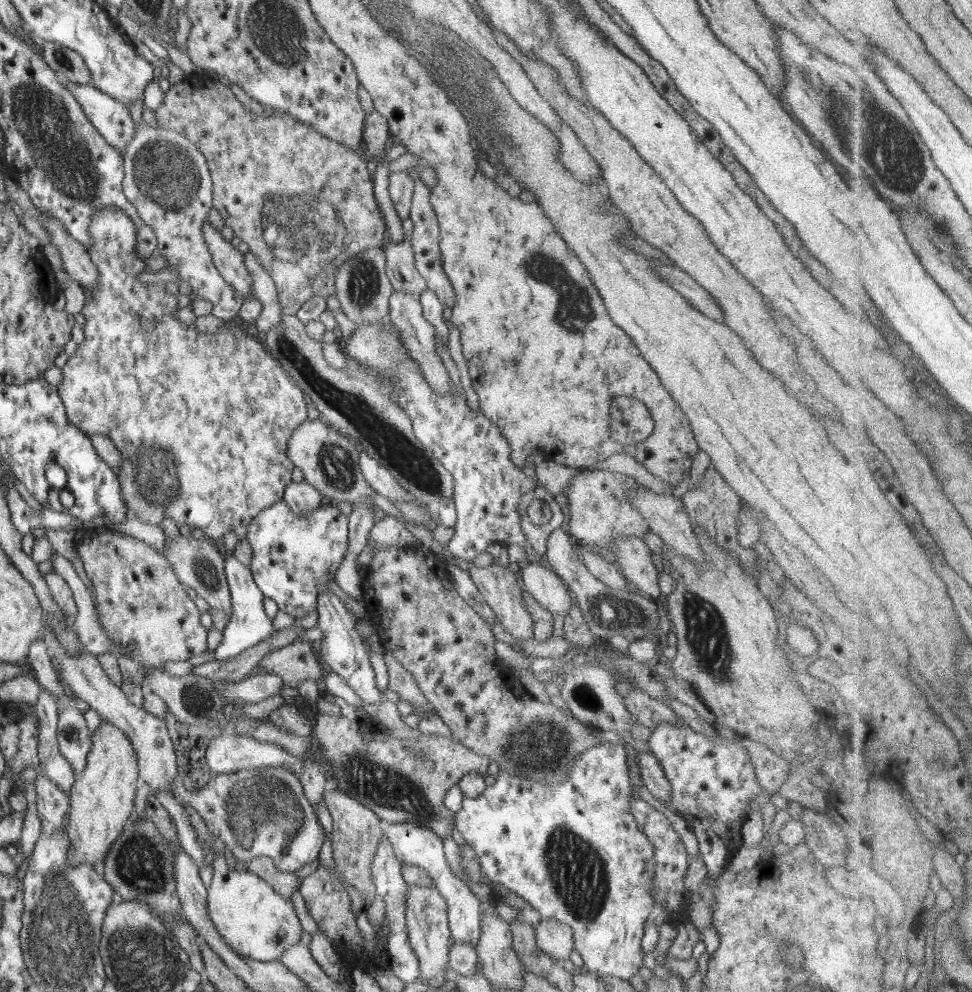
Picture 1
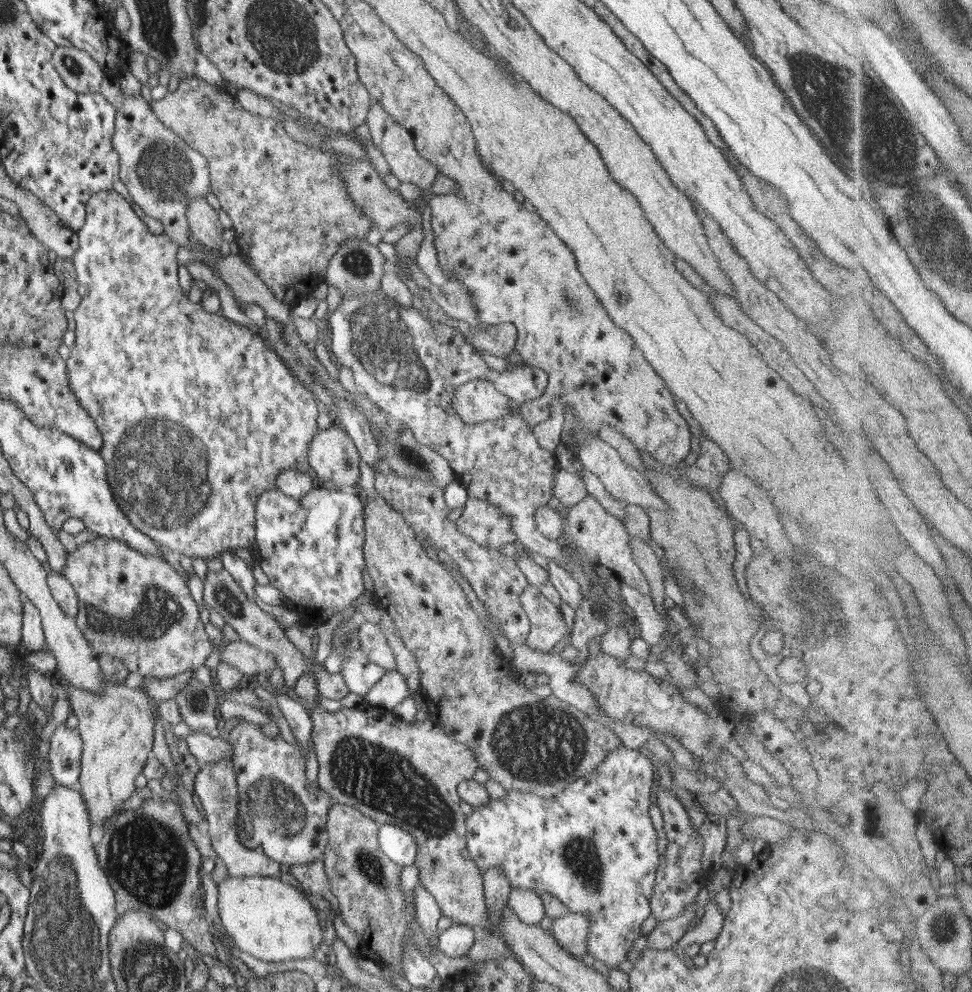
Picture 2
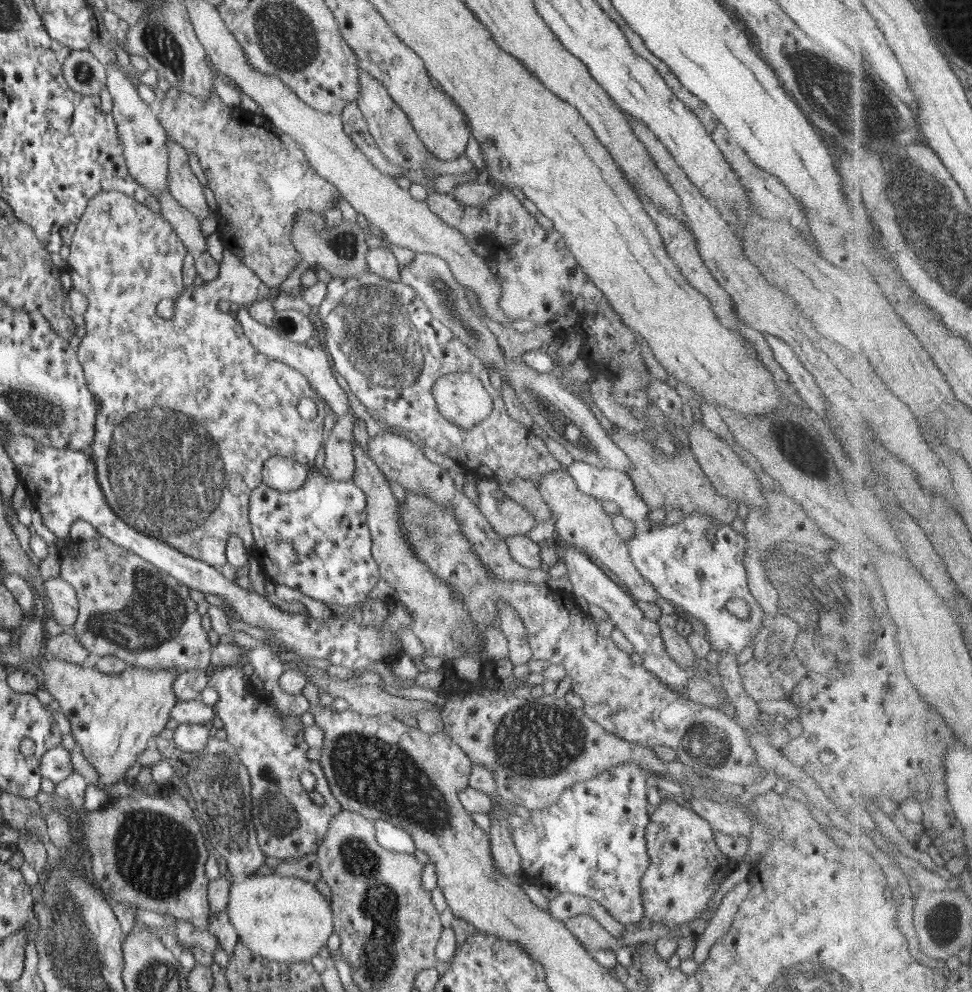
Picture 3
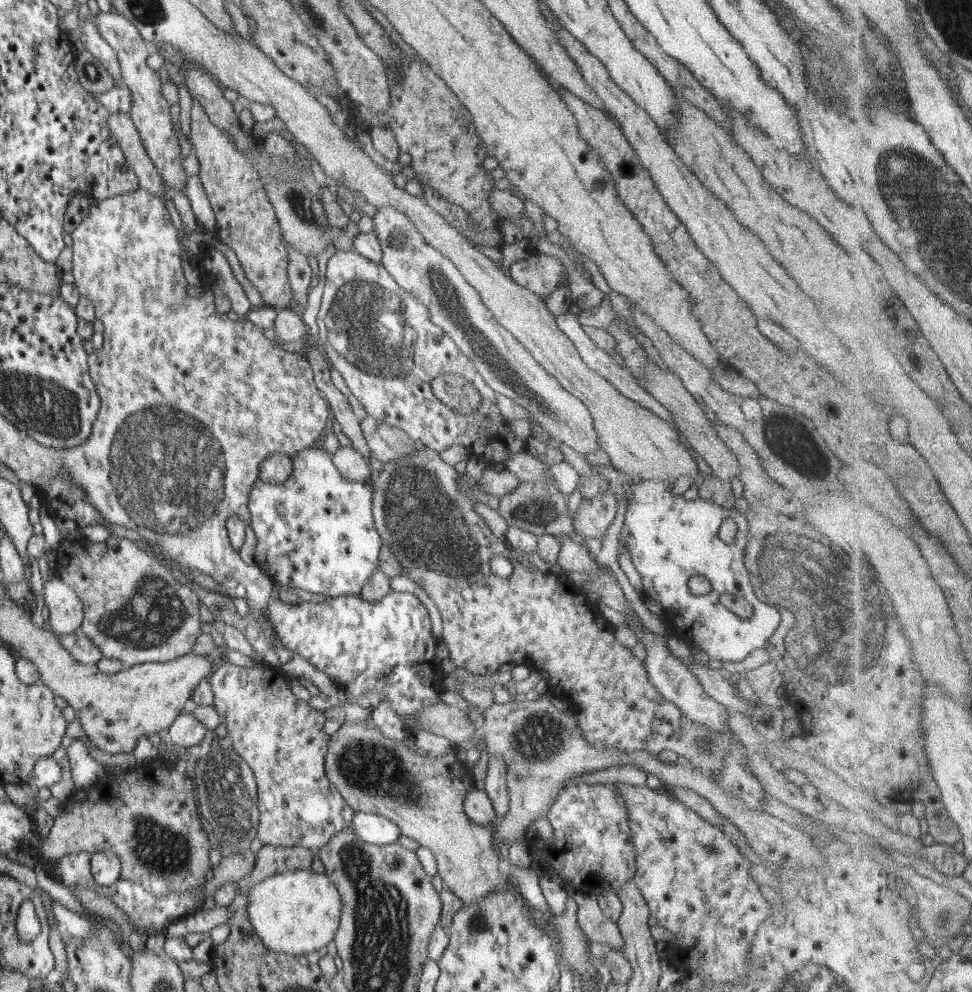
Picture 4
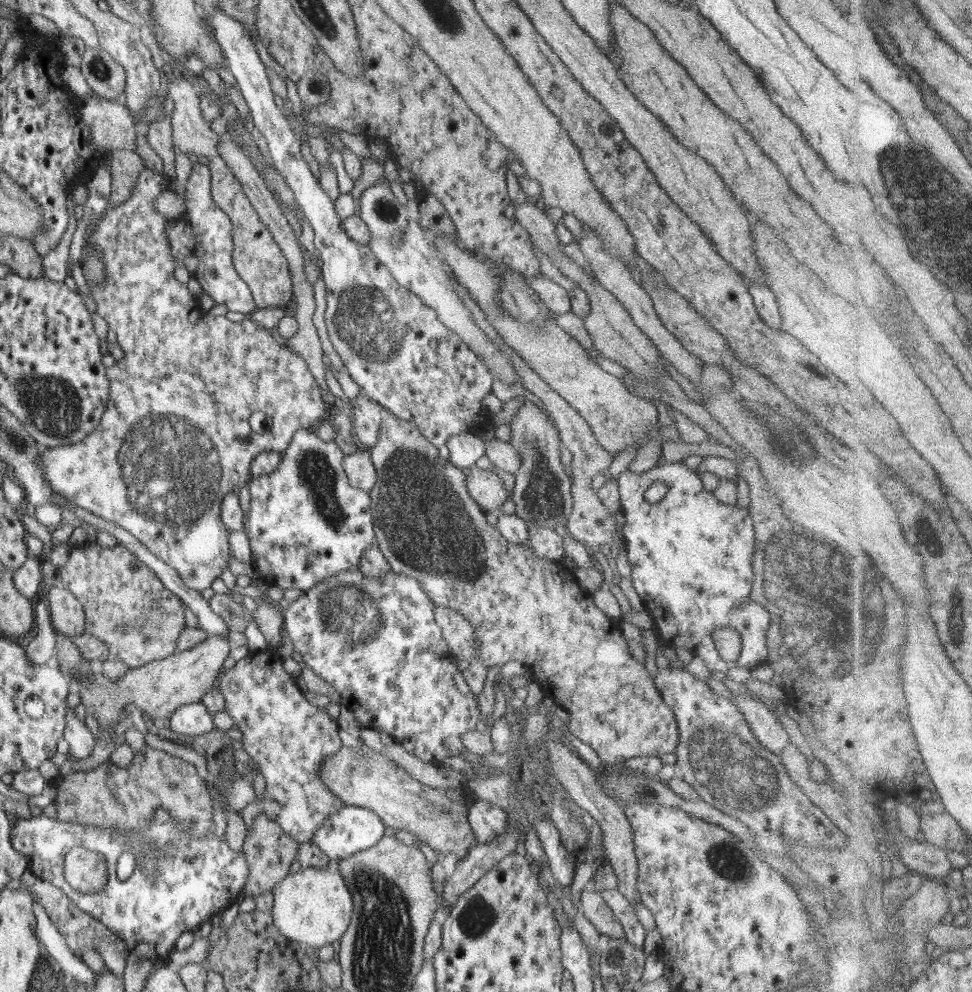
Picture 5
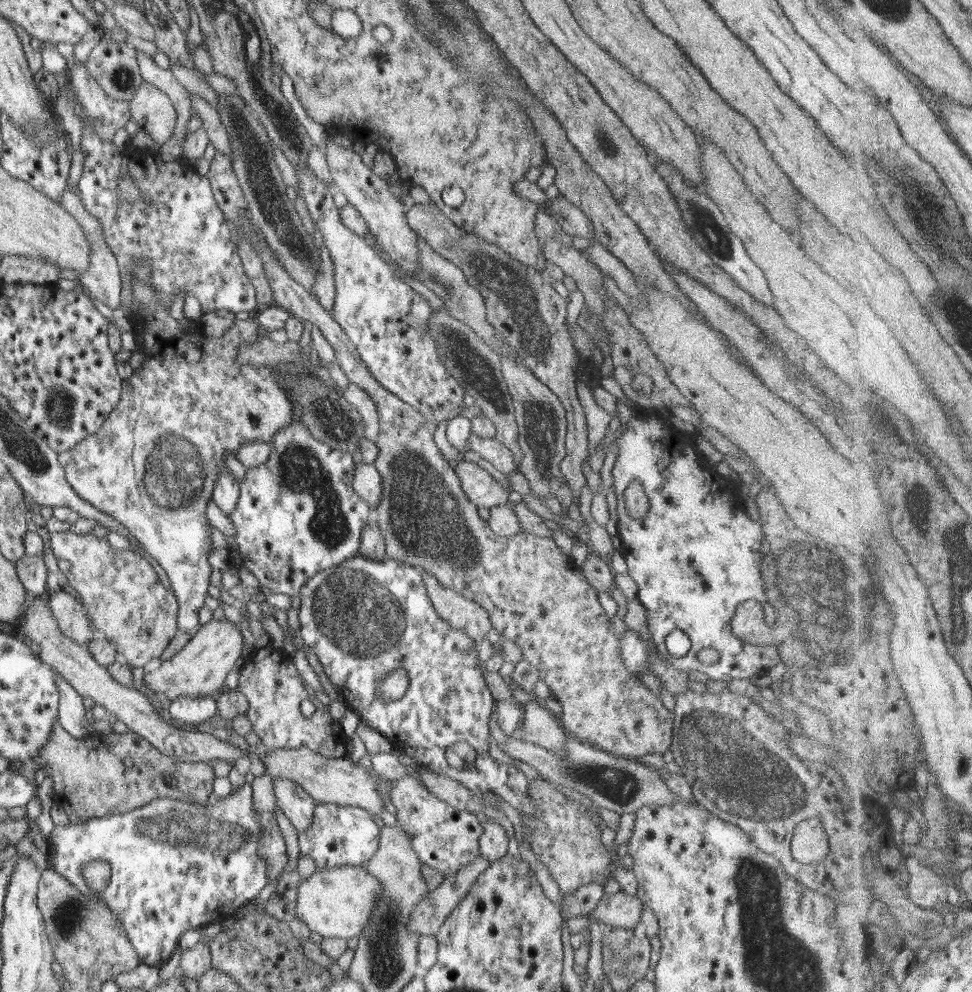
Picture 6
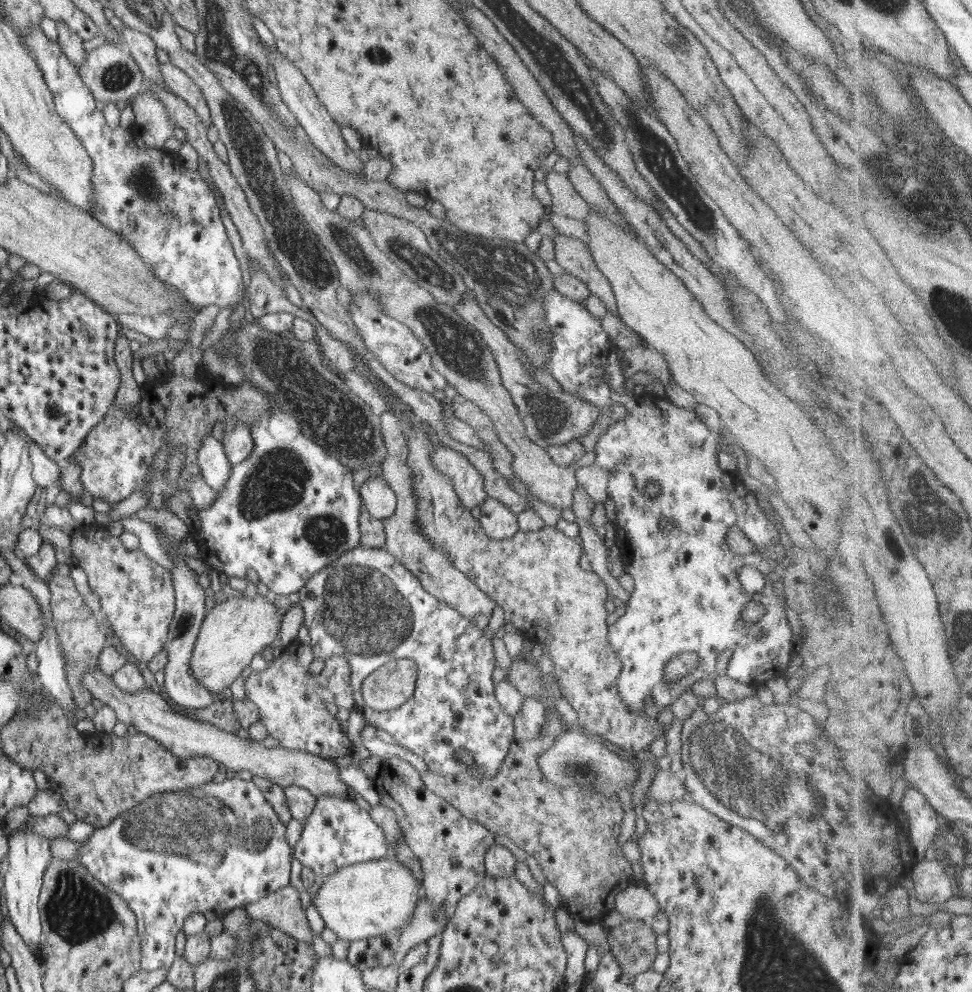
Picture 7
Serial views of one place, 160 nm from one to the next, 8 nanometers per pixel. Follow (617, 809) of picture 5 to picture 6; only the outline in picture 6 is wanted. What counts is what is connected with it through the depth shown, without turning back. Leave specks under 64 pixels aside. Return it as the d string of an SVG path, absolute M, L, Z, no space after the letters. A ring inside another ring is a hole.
M531 700L525 705L524 721L517 724L512 736L563 755L568 733L558 725L558 718L541 704Z

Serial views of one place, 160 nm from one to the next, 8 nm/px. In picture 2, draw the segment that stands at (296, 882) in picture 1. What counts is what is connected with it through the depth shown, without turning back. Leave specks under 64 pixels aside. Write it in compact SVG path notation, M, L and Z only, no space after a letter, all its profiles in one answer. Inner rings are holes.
M220 759L218 762L200 766L195 776L194 788L204 808L204 822L206 822L204 830L210 834L211 846L226 865L230 875L234 877L259 875L280 879L280 863L270 860L266 853L258 851L258 848L244 848L239 839L237 819L239 818L240 794L233 762Z

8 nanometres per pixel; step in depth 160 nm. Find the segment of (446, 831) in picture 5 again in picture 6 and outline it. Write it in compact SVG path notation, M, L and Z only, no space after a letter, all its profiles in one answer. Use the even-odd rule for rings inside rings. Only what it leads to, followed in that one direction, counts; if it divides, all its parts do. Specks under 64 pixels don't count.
M305 749L269 750L266 756L262 756L261 761L269 777L285 777L286 780L293 780L310 794L316 804L334 803L343 807L354 806L363 808L372 815L381 816L384 801L376 789L376 781L385 781L386 778L380 777L375 771L375 776L369 777L364 768L353 765L349 757L328 758L320 755L319 752Z

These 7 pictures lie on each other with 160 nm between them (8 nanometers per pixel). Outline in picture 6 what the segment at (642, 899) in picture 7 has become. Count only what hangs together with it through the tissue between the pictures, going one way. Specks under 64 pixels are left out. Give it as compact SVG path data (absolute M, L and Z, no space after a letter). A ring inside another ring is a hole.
M624 891L618 894L604 894L596 910L590 914L590 918L599 921L611 928L632 929L641 922L644 905L636 896L630 896Z

